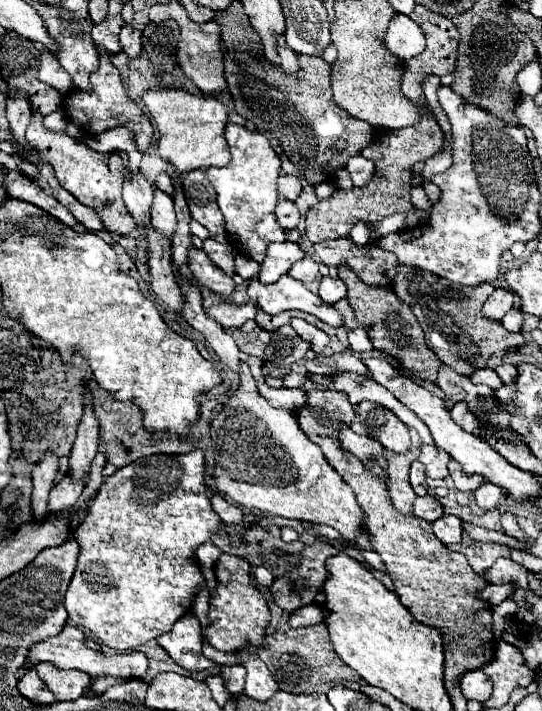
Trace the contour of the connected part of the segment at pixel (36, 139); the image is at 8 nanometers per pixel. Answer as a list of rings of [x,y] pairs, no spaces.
[[[32,113],[32,121],[28,125],[26,131],[26,141],[28,147],[34,147],[42,161],[52,163],[56,179],[60,181],[60,185],[70,191],[82,205],[90,207],[96,211],[96,215],[102,219],[106,231],[110,231],[112,235],[118,237],[132,236],[136,238],[138,232],[136,231],[136,223],[130,221],[130,213],[126,213],[126,205],[122,201],[122,159],[120,155],[112,155],[110,161],[104,161],[102,155],[90,147],[80,145],[76,139],[72,139],[66,133],[54,133],[42,127],[42,115]]]

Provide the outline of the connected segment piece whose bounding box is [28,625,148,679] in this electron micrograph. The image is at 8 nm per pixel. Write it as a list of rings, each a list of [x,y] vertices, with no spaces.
[[[66,625],[60,635],[50,637],[38,645],[34,645],[34,649],[30,649],[30,657],[28,663],[36,665],[42,661],[50,661],[54,663],[58,669],[78,669],[88,673],[92,679],[100,679],[100,677],[116,677],[116,679],[128,679],[128,677],[144,677],[146,669],[148,669],[148,661],[146,655],[140,651],[130,651],[130,653],[114,653],[114,655],[106,655],[102,651],[90,649],[86,645],[86,635],[82,629]]]

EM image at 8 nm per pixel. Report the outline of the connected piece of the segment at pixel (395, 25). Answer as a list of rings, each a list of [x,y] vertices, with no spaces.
[[[396,13],[390,21],[384,43],[402,61],[406,61],[406,59],[412,59],[424,51],[426,37],[422,35],[422,29],[418,27],[418,23],[414,23],[408,15]]]

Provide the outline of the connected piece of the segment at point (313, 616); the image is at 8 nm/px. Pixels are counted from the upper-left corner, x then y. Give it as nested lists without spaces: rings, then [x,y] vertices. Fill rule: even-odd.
[[[306,605],[306,607],[290,613],[290,617],[288,617],[288,625],[292,625],[292,629],[316,625],[320,621],[324,621],[324,609],[320,605]]]

